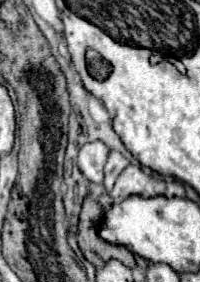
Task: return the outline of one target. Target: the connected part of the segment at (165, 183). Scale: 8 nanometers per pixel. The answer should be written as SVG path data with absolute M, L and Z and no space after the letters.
M130 164L122 174L118 176L118 182L112 188L112 198L122 200L130 194L140 194L140 196L184 196L184 186L178 180L170 178L156 178L148 172L144 172L140 166Z

